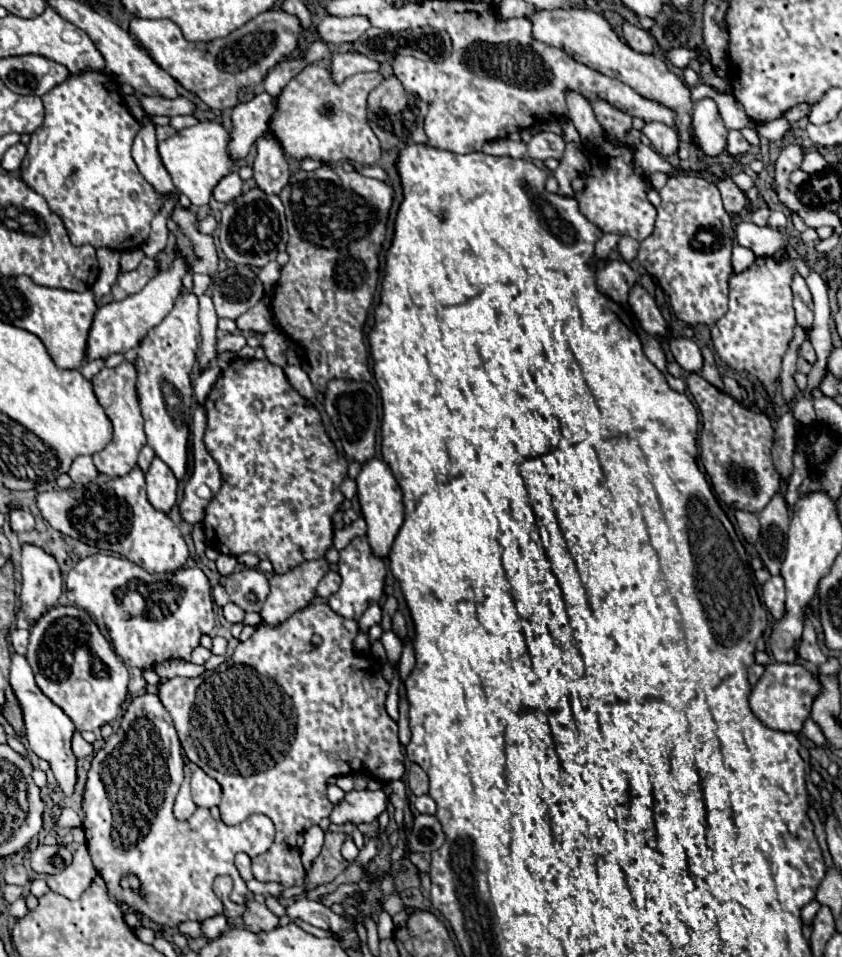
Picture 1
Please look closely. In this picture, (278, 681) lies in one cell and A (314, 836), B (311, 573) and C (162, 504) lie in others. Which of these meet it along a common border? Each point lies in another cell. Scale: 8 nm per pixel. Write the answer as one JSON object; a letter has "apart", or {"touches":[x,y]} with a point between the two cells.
{"A":{"touches":[301,860]},"B":{"touches":[289,617]},"C":"apart"}

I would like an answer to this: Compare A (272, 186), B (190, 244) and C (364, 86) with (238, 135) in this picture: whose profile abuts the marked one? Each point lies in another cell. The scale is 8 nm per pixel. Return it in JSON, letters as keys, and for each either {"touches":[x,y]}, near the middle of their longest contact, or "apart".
{"A":{"touches":[259,139]},"B":"apart","C":{"touches":[272,115]}}

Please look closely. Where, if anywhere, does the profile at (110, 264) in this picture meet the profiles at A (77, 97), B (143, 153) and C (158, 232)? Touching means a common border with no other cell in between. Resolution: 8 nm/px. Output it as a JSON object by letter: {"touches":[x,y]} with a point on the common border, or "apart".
{"A":{"touches":[108,247]},"B":"apart","C":"apart"}

